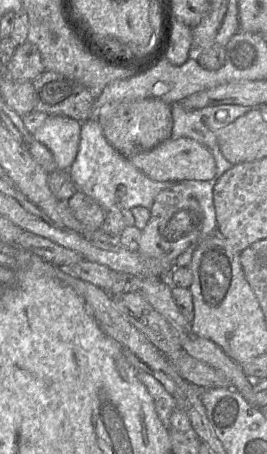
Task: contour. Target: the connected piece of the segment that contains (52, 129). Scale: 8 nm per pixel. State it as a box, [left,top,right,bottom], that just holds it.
[32,115,82,170]

